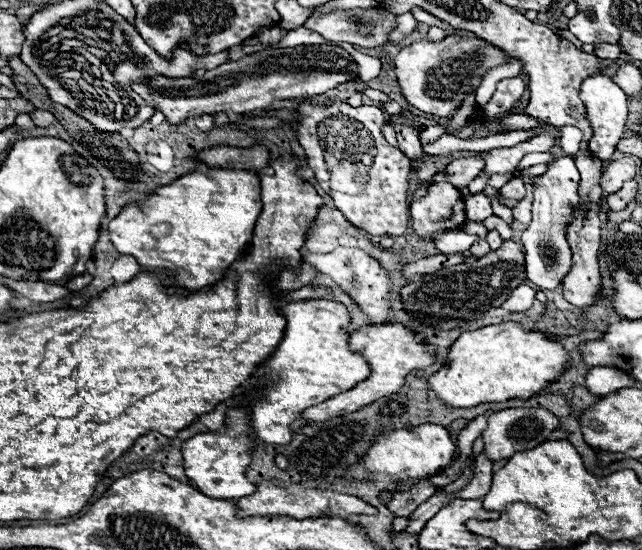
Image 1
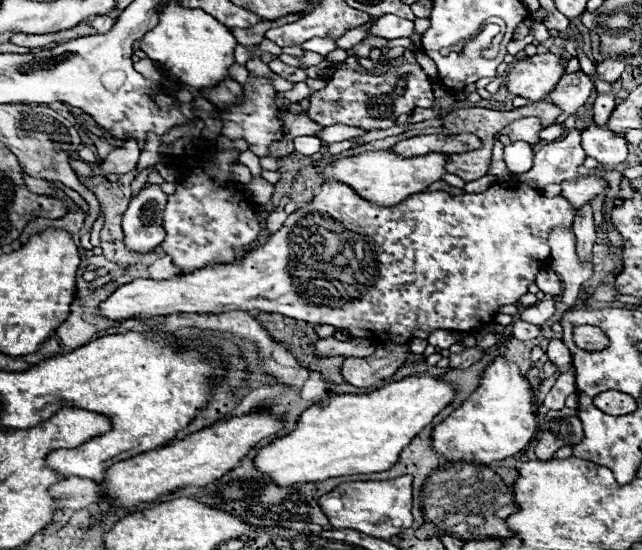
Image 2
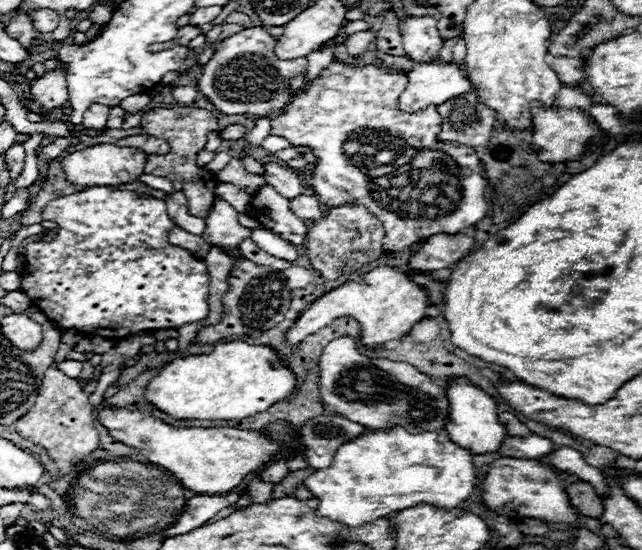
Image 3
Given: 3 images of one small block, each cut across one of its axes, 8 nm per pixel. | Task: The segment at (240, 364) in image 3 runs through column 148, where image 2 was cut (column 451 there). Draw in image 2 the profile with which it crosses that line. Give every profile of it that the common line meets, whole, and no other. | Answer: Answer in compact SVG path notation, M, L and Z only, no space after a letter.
M414 374L370 394L330 396L310 406L288 436L264 446L256 454L254 464L278 486L322 482L332 476L384 472L398 462L402 448L454 400L456 390L454 384L442 378Z

